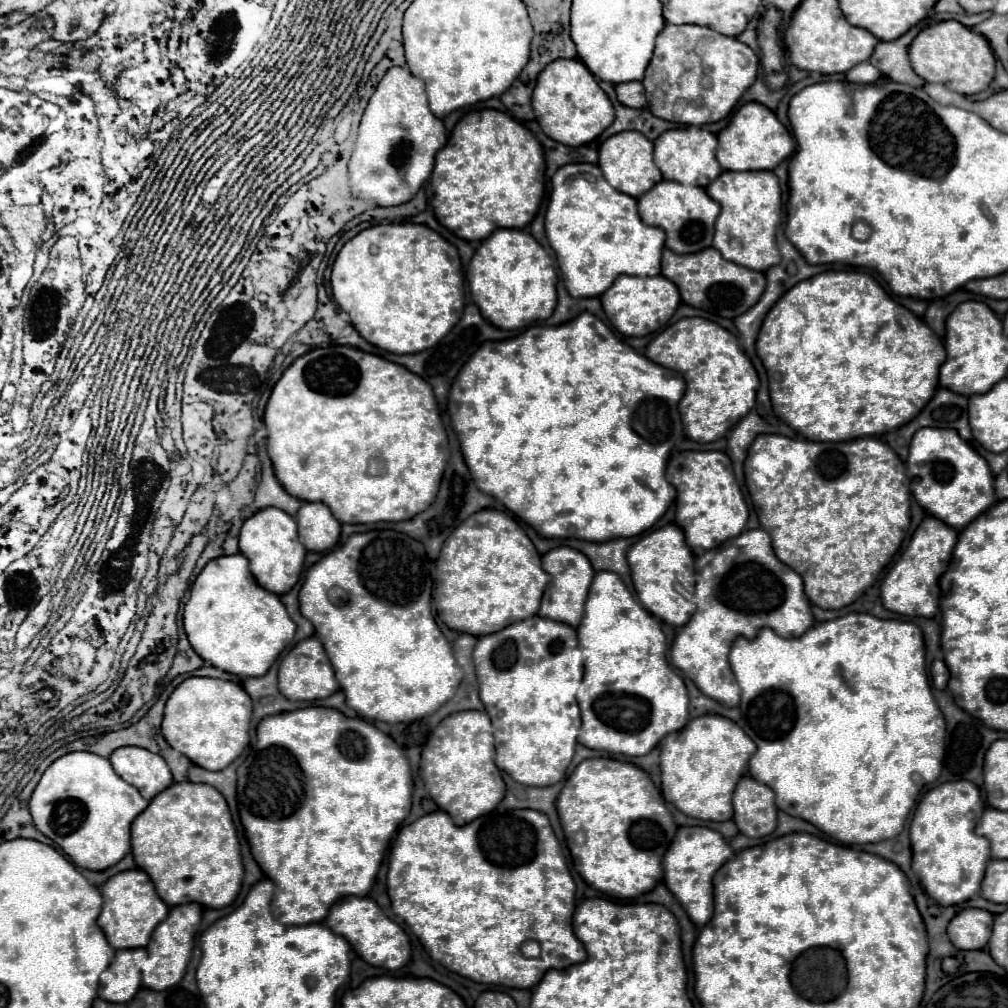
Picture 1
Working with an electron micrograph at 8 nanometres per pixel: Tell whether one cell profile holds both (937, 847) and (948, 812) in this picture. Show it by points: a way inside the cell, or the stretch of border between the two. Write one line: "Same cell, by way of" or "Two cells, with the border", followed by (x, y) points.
Same cell, by way of (948, 845), (939, 812)

